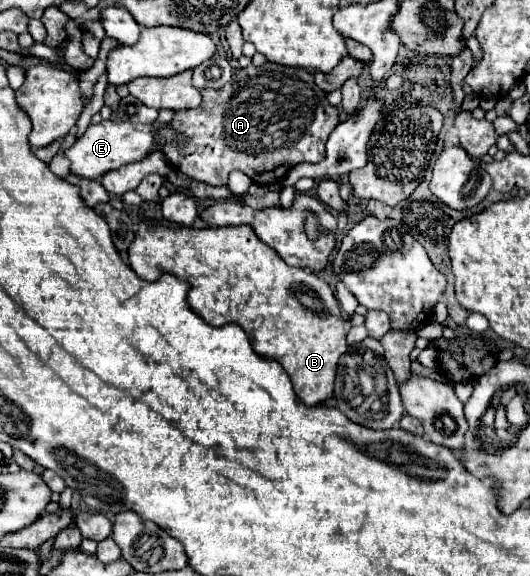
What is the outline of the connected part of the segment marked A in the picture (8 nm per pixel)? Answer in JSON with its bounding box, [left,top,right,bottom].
[162,63,340,185]

